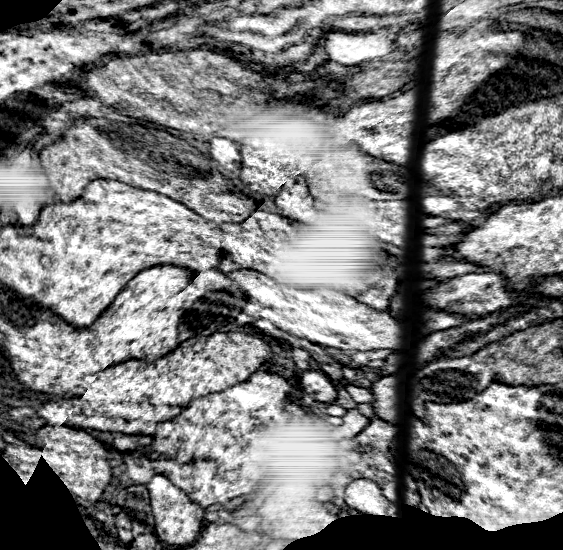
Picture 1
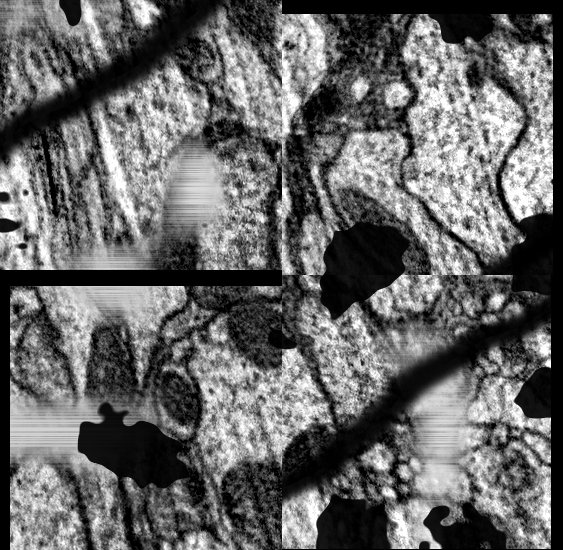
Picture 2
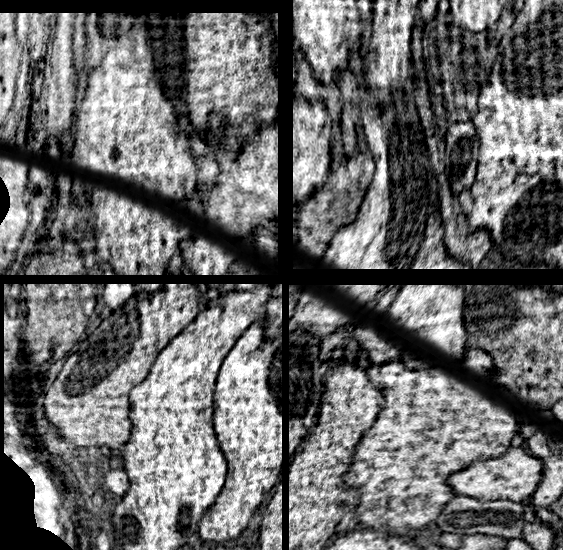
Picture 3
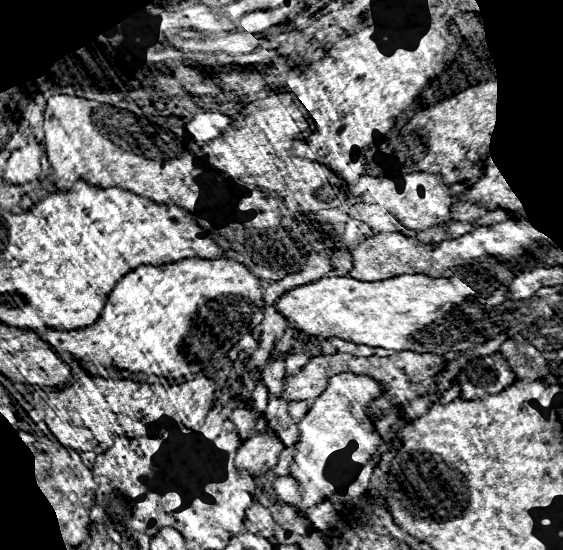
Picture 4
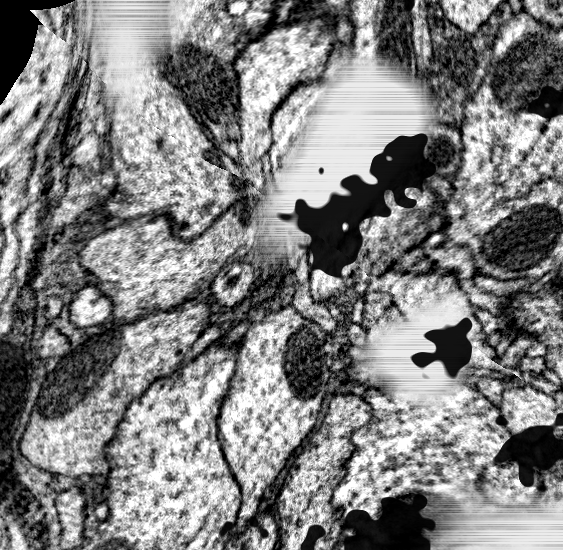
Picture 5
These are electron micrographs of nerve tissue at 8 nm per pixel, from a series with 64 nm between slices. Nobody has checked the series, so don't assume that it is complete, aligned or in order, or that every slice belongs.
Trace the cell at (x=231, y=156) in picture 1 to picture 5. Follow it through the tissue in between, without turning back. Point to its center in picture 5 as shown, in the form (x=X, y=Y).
(x=90, y=310)

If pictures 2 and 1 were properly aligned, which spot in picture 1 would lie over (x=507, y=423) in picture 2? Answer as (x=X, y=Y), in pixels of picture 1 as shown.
(x=312, y=501)

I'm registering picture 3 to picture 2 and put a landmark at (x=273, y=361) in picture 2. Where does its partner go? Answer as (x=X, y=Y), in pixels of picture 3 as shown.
(x=561, y=183)

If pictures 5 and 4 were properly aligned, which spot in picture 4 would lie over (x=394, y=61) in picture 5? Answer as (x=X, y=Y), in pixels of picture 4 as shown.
(x=473, y=271)

